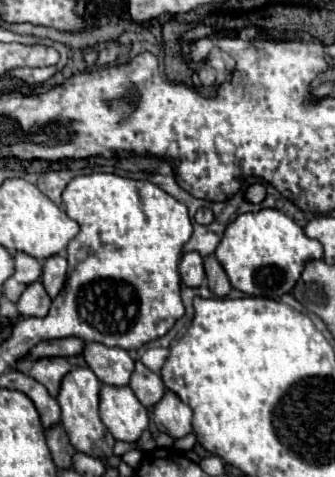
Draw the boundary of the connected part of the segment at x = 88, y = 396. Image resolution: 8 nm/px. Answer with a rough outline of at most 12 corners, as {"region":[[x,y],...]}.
{"region":[[88,367],[64,375],[62,425],[76,451],[104,459],[114,437],[98,415],[100,381]]}

